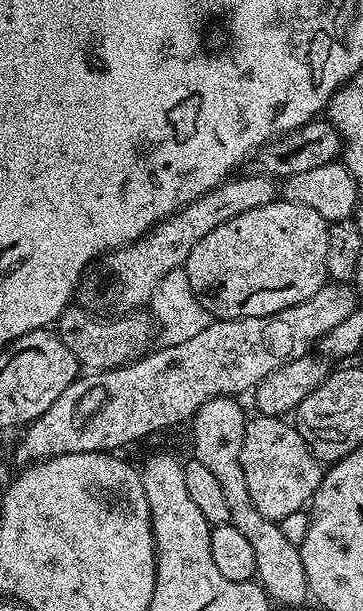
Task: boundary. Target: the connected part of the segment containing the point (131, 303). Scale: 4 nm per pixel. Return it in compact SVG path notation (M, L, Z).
M250 171L247 177L242 176L231 176L200 199L183 205L172 216L153 225L140 239L110 250L101 258L102 266L91 268L79 281L77 304L95 315L121 315L141 310L160 281L174 268L185 266L192 247L196 247L208 231L220 227L220 223L228 223L228 219L236 215L244 215L244 211L264 207L279 196L280 189L275 178L257 171Z

